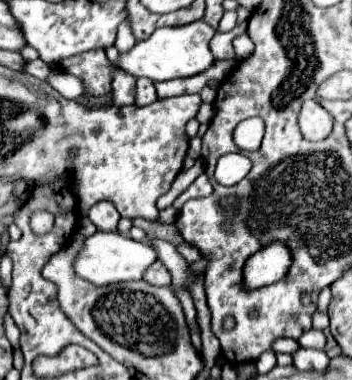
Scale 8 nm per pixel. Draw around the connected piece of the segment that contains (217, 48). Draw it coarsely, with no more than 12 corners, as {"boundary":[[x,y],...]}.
{"boundary":[[239,21],[231,31],[217,31],[211,41],[215,59],[235,57],[233,39],[247,31],[247,21]]}

